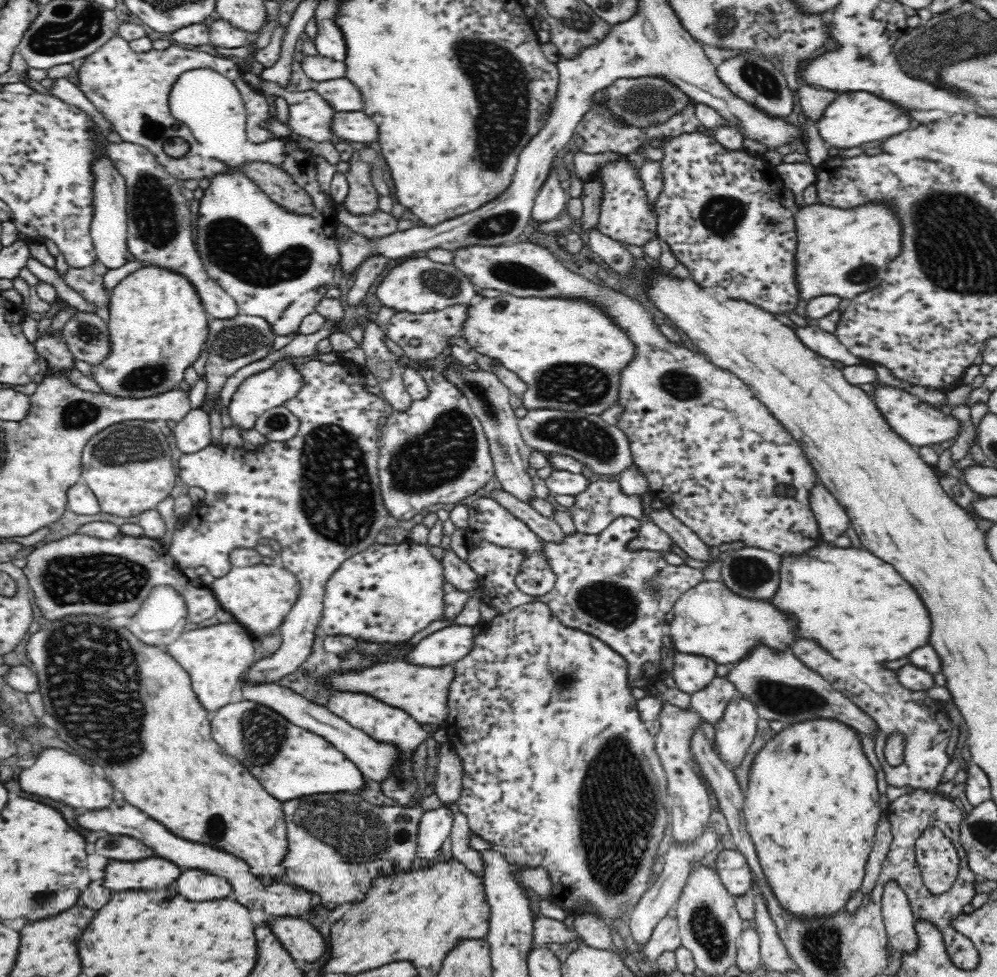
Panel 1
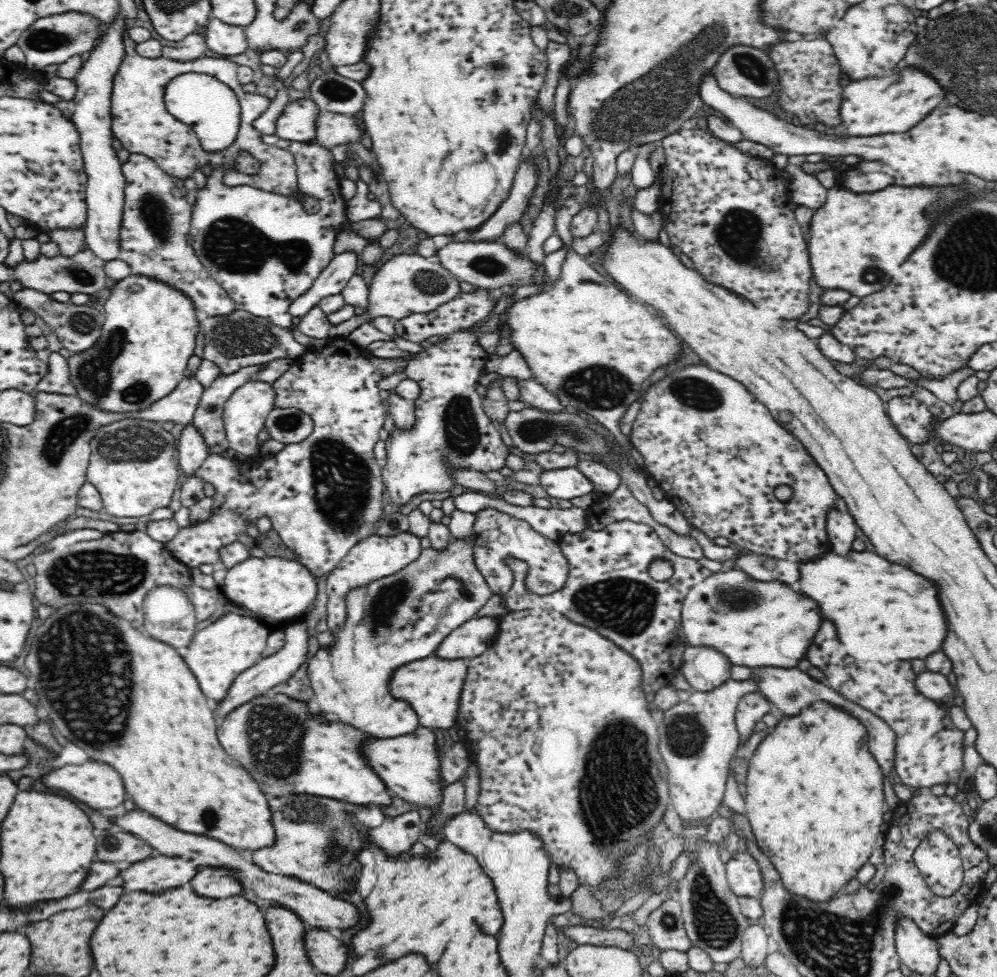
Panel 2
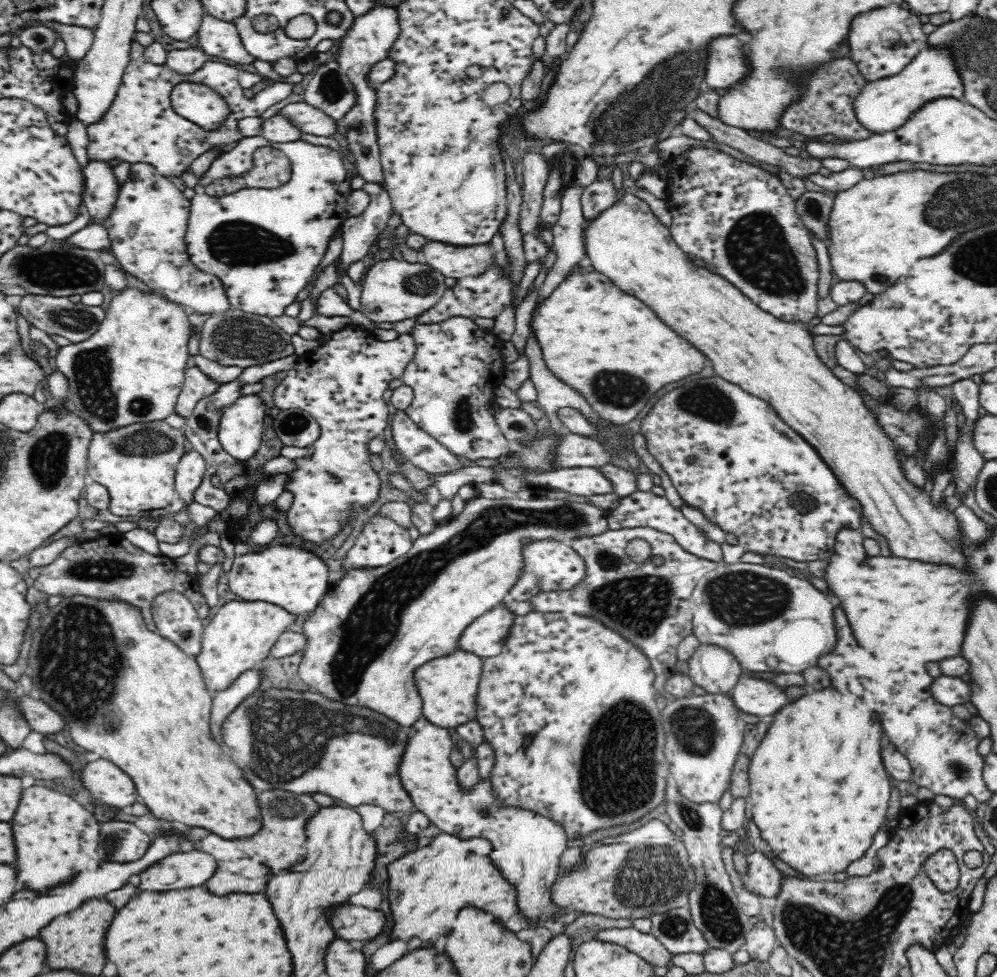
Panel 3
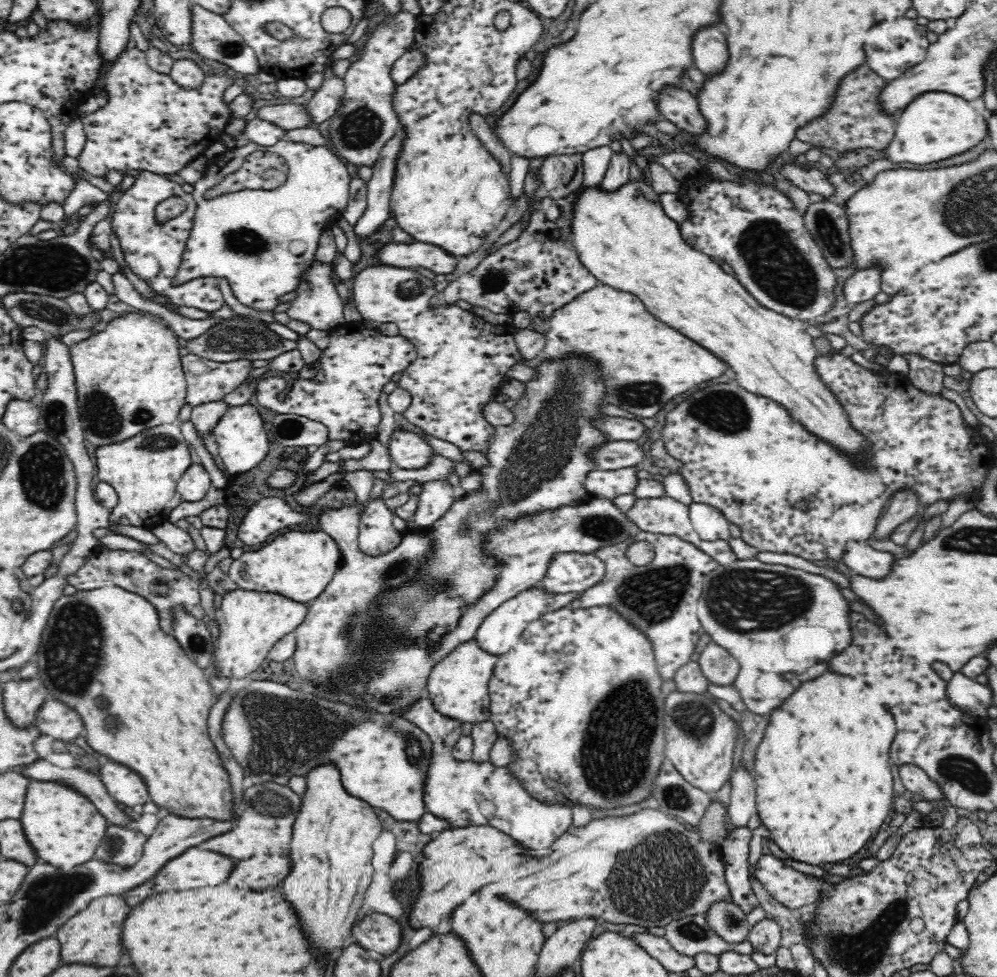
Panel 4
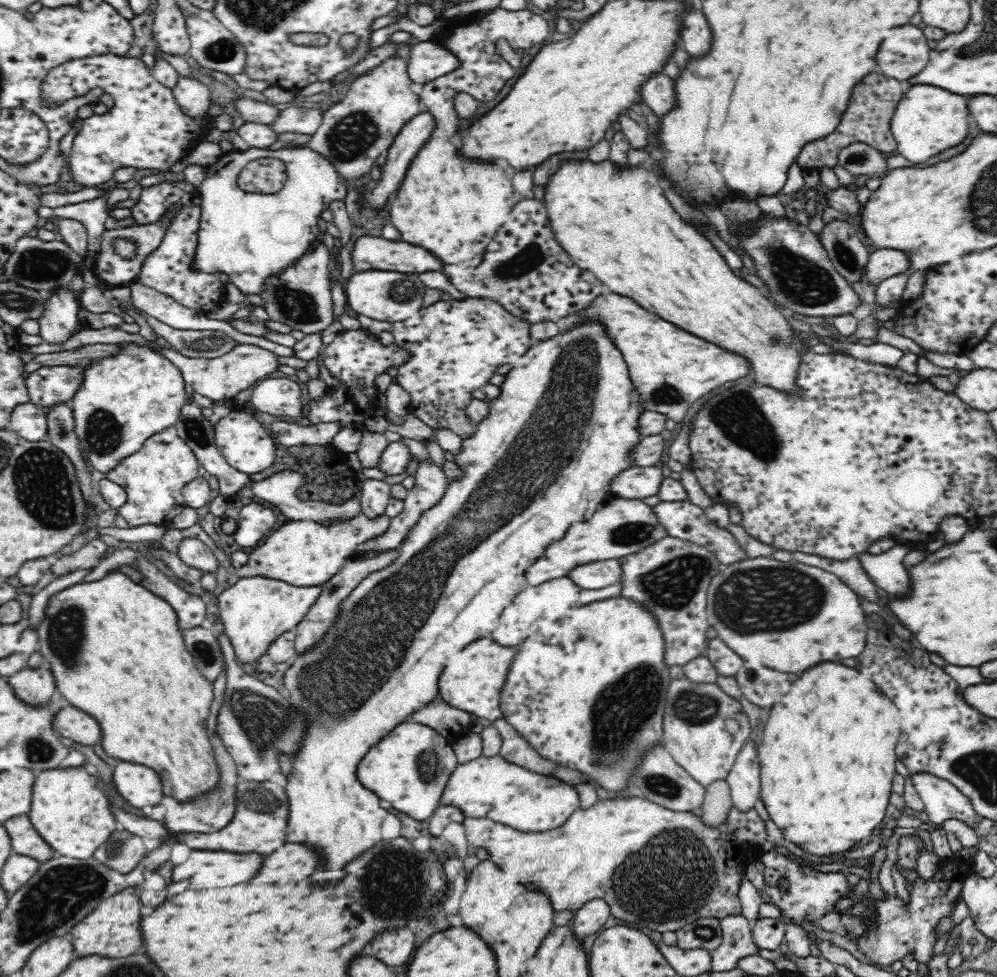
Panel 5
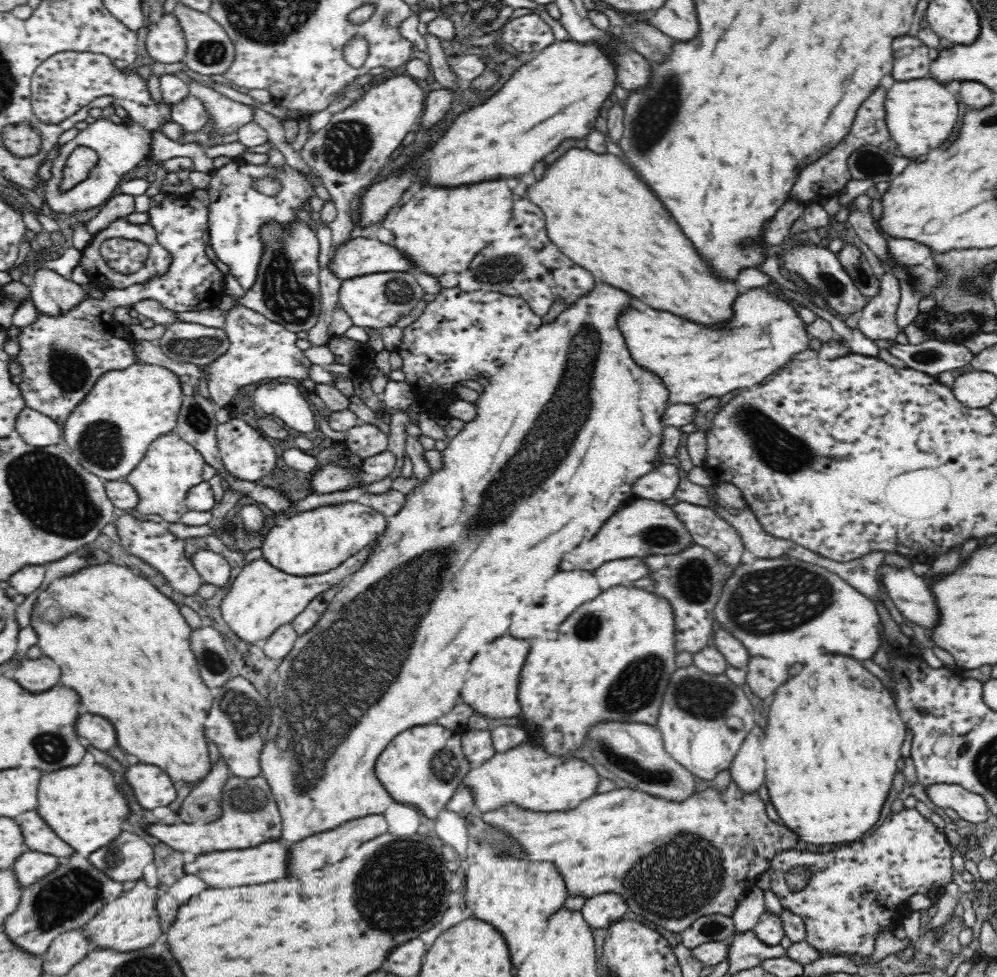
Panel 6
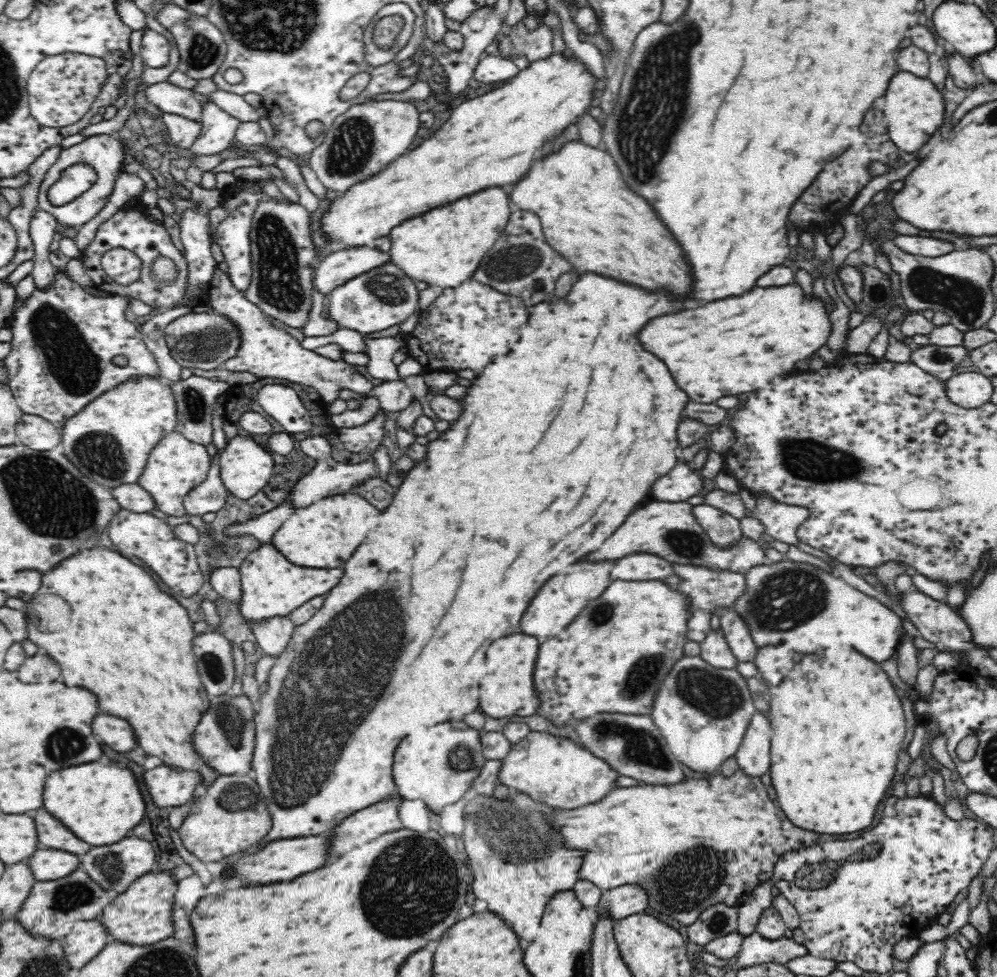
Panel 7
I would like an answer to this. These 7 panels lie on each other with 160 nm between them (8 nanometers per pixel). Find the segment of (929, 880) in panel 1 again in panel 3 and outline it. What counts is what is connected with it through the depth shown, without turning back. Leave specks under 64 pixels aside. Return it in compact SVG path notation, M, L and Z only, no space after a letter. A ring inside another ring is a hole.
M938 848L932 852L923 862L923 872L940 892L947 893L959 886L959 864L949 848Z

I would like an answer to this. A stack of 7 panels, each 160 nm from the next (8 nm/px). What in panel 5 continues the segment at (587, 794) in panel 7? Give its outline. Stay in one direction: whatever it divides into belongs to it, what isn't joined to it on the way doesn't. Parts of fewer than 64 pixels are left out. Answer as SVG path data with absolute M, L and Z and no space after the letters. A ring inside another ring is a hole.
M482 755L471 762L458 763L444 786L439 803L460 810L466 819L487 818L524 833L546 833L561 827L579 810L574 785L529 772L503 760L500 755Z

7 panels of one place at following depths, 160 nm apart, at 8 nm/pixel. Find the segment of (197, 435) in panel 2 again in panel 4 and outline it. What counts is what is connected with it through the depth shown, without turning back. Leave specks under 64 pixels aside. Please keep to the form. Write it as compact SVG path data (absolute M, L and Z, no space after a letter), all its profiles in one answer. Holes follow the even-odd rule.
M191 462L190 466L178 478L176 490L180 498L186 502L196 502L206 496L210 490L211 476L206 467L200 463Z

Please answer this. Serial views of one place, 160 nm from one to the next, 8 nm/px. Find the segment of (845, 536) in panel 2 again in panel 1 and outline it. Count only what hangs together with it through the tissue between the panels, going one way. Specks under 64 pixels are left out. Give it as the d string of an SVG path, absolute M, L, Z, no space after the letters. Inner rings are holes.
M818 480L810 488L810 508L816 517L821 540L832 543L836 536L844 535L848 529L848 515L837 498Z

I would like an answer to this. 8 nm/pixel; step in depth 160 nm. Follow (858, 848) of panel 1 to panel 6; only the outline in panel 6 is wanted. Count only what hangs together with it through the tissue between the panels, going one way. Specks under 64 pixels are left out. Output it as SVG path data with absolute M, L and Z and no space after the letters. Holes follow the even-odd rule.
M822 656L818 666L814 668L804 668L804 672L800 672L798 676L790 678L786 684L782 684L772 700L770 706L770 714L768 714L768 726L766 726L766 736L762 740L762 751L766 752L763 758L766 760L766 788L770 792L770 800L778 812L778 816L782 816L782 822L786 824L793 833L796 832L799 840L804 840L807 844L840 844L840 842L854 842L860 840L868 830L874 828L874 824L880 820L880 812L882 806L892 787L892 778L896 774L896 764L900 760L900 748L904 744L904 734L906 734L906 725L900 720L898 708L890 696L888 690L884 690L884 684L878 680L876 676L872 676L858 660L850 658L850 656Z

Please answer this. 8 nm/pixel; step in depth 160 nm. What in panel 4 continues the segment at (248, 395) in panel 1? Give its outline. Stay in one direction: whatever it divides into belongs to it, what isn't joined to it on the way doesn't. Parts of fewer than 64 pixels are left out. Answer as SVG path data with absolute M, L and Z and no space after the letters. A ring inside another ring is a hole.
M248 403L243 406L229 406L226 414L213 428L212 431L218 444L219 454L230 475L252 470L268 454L272 436L268 429L264 429L262 425L262 417L258 413L258 409Z

